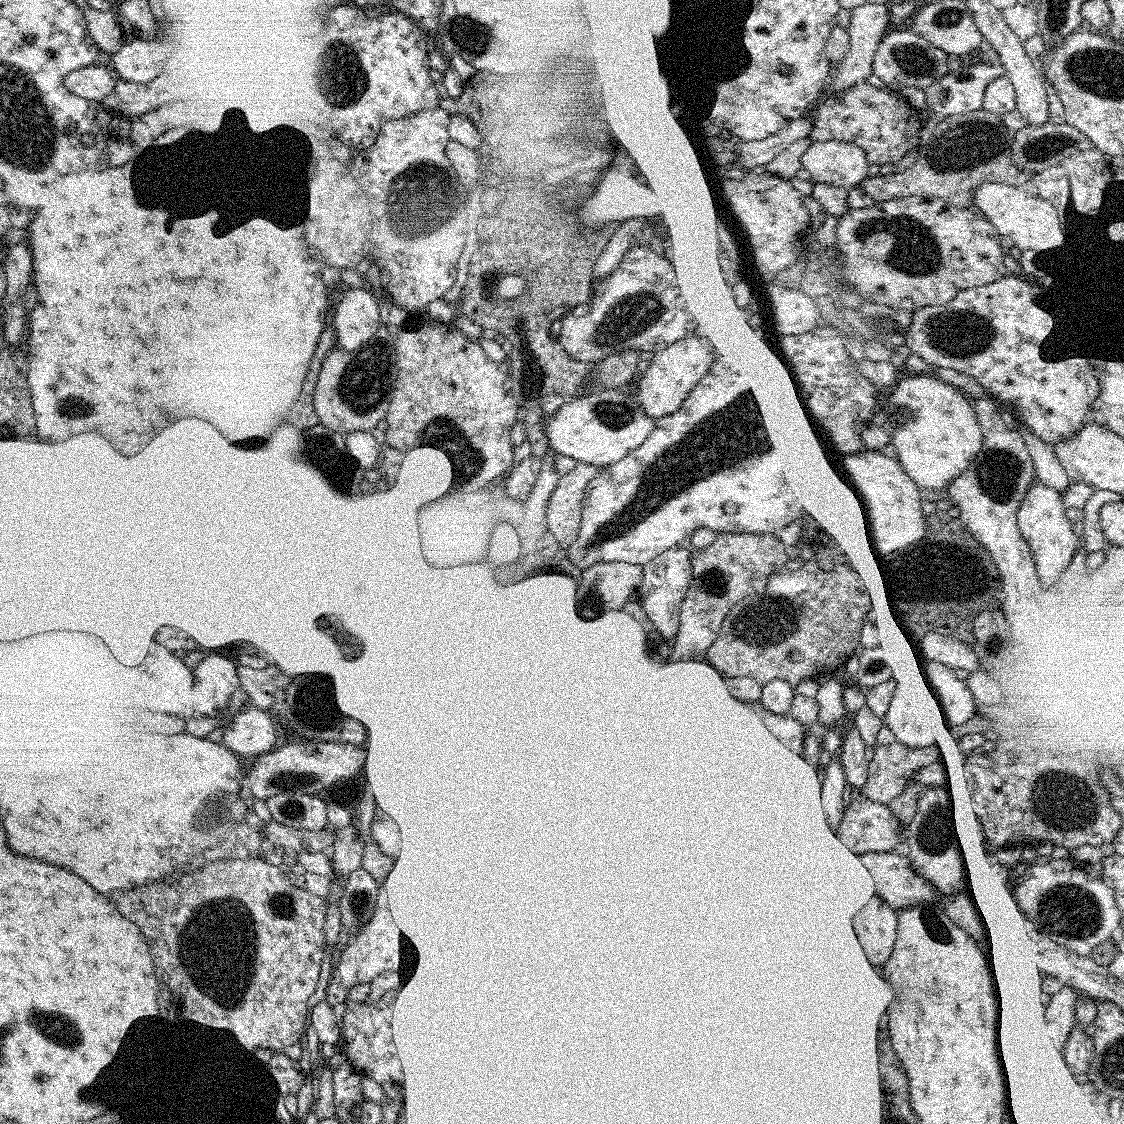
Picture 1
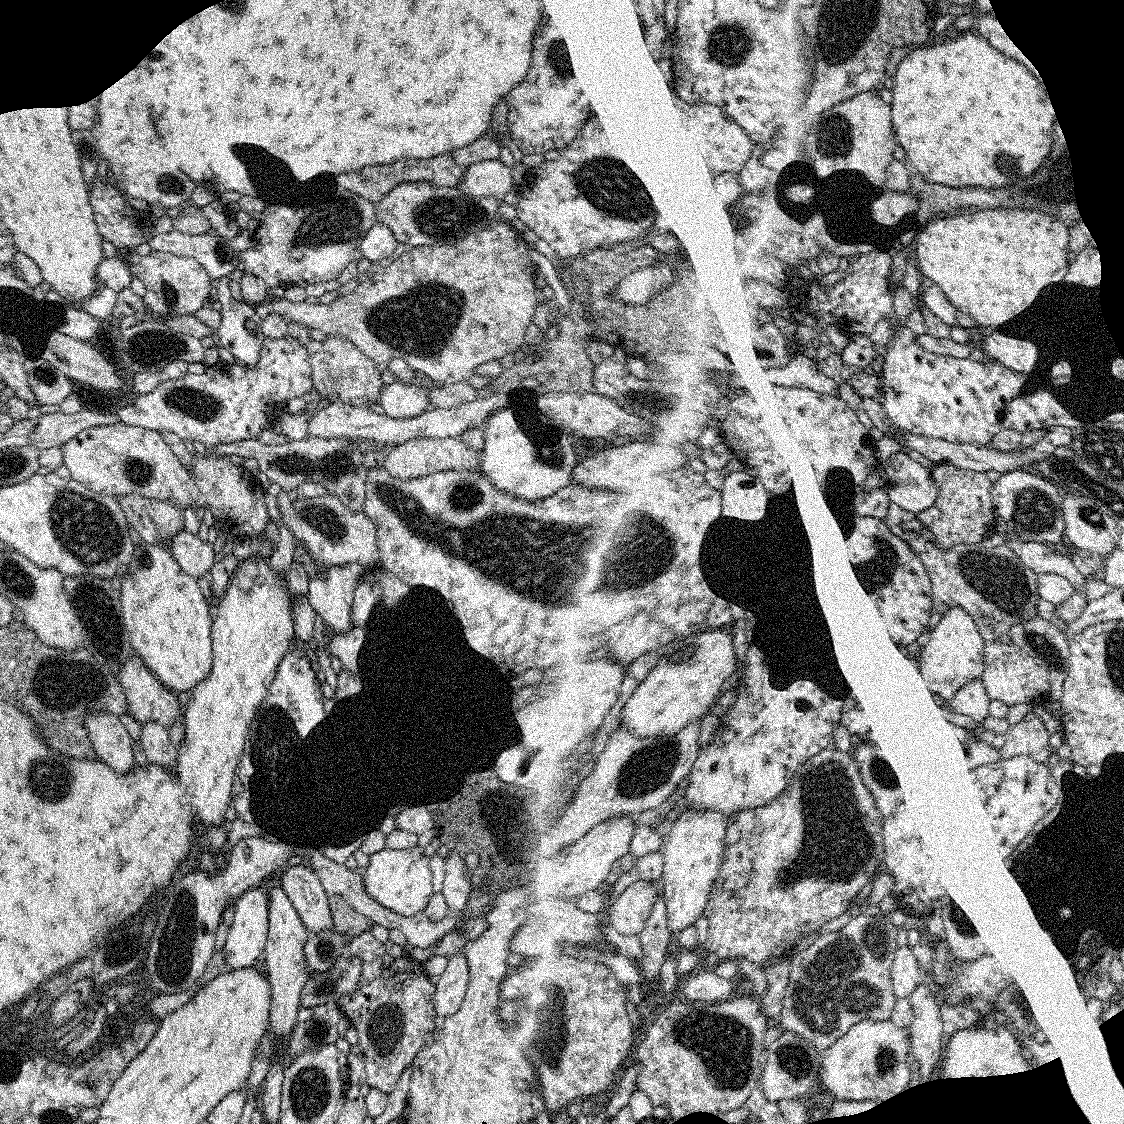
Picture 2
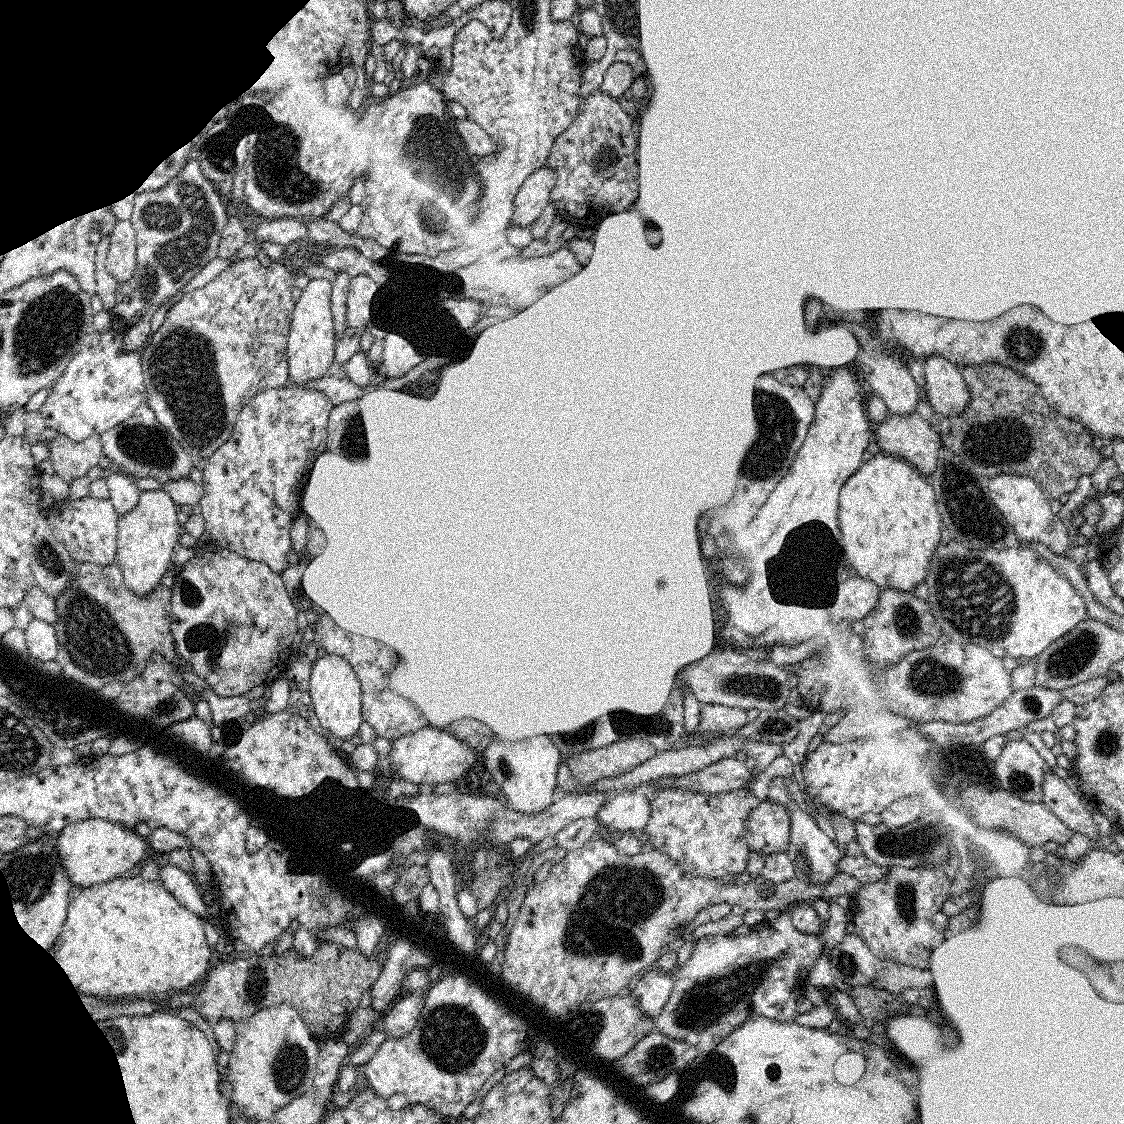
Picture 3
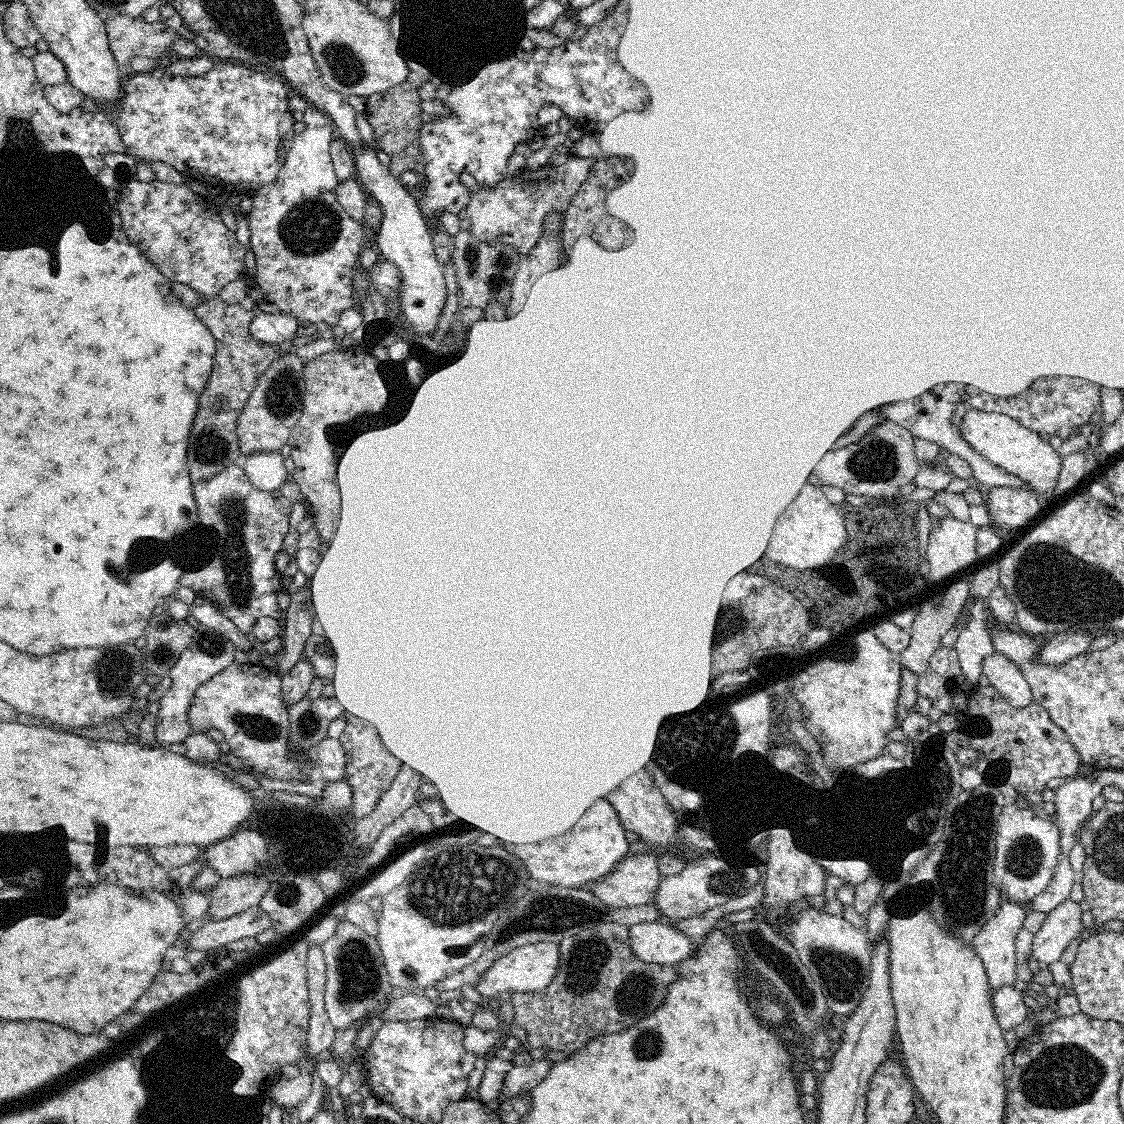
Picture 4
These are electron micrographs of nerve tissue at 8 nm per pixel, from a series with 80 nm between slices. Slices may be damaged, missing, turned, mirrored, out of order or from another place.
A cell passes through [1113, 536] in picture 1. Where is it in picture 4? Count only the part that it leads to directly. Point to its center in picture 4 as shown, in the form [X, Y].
[1016, 507]

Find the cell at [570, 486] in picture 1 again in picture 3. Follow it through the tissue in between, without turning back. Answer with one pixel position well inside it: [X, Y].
[620, 757]

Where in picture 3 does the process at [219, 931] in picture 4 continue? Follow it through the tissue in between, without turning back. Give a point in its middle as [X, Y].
[1059, 796]

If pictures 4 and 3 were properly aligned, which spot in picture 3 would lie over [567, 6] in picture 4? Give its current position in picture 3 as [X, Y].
[156, 852]

